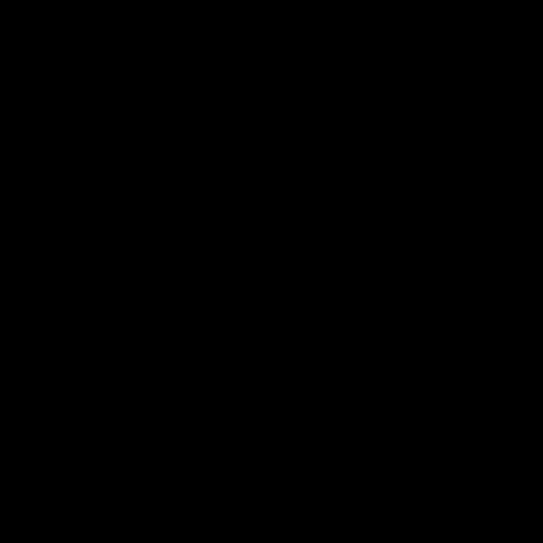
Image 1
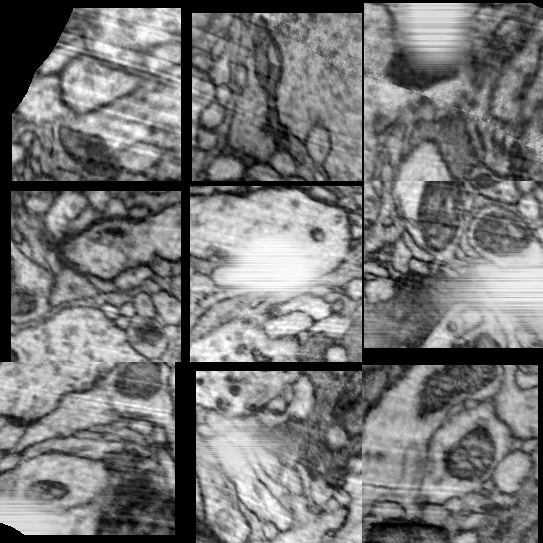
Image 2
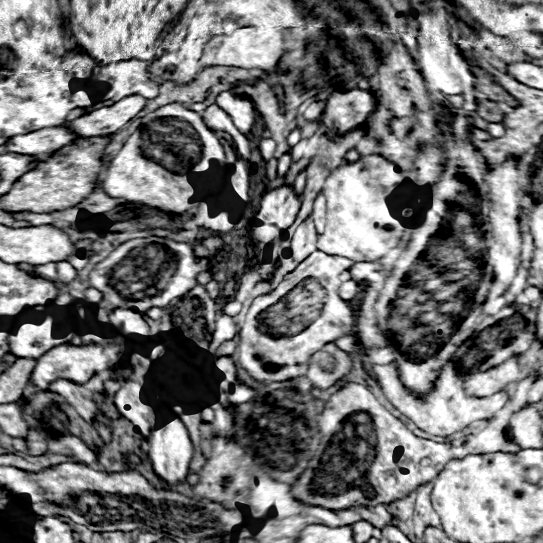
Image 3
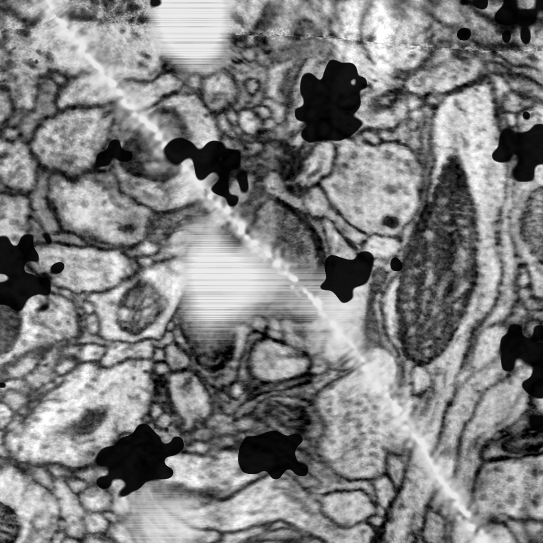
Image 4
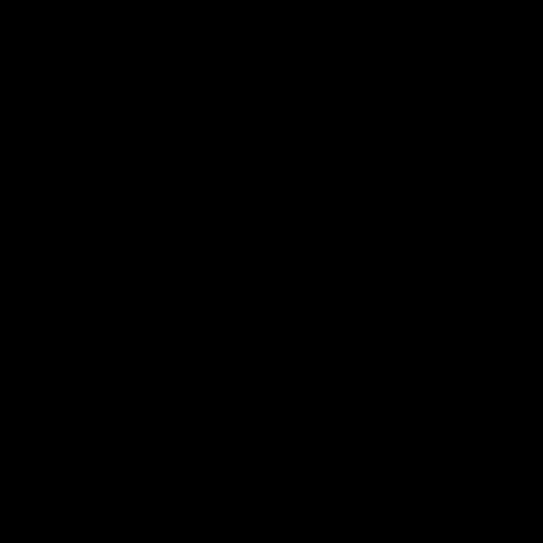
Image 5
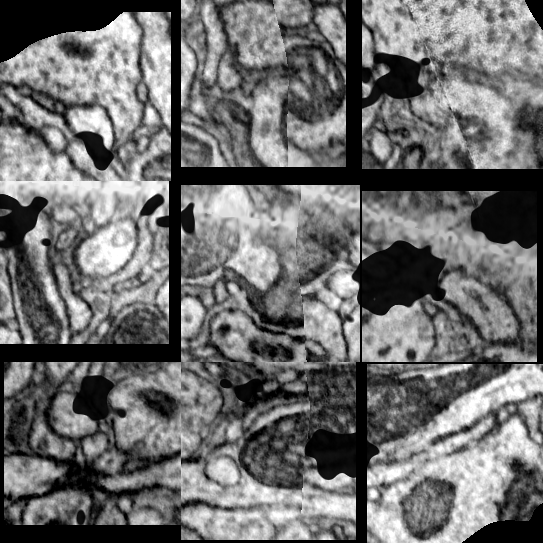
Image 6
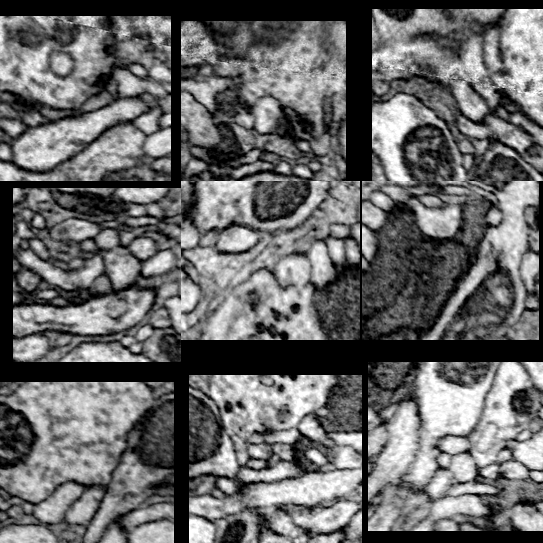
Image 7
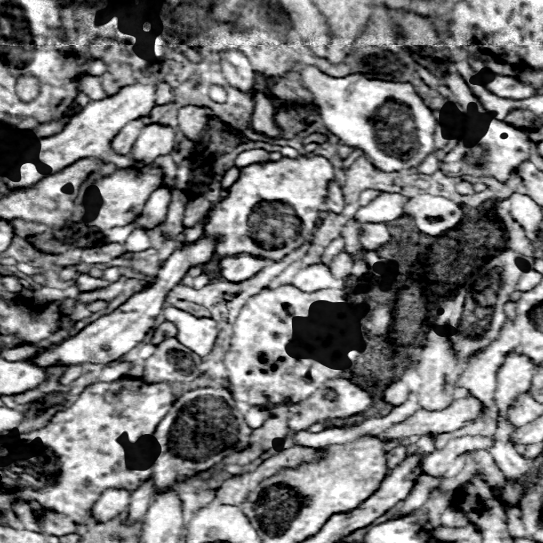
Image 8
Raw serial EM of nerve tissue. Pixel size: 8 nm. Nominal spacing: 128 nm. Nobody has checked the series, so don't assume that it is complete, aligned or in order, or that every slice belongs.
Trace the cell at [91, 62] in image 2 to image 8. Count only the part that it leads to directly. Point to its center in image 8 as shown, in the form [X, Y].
[90, 134]

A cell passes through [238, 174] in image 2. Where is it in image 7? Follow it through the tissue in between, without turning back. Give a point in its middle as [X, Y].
[196, 168]

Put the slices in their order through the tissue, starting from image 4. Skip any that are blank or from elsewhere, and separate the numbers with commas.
4, 6, 3, 8, 7, 2

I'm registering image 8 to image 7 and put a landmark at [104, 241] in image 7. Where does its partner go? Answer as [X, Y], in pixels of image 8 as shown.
[82, 273]

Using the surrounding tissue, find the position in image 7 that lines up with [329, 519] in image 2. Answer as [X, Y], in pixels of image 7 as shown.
[376, 475]

